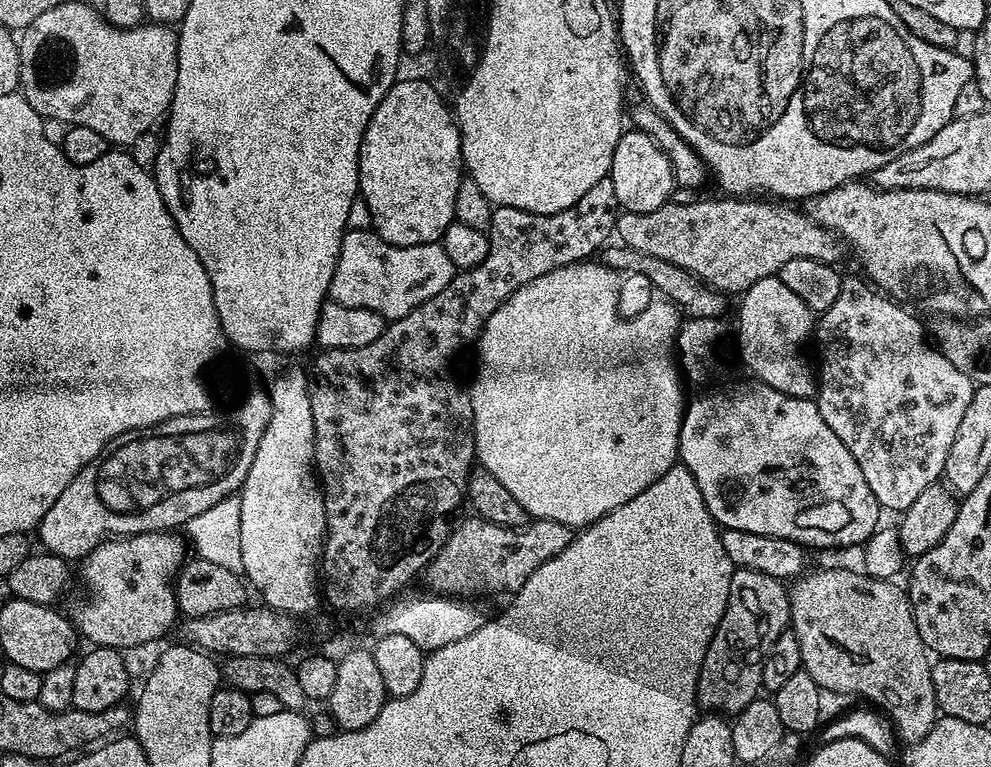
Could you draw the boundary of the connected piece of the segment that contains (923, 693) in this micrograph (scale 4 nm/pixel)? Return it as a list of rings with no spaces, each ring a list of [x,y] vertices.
[[[812,570],[791,585],[788,597],[792,611],[790,630],[798,638],[798,646],[802,650],[803,671],[808,672],[810,678],[814,678],[814,682],[818,682],[821,690],[825,693],[845,692],[848,696],[865,696],[869,700],[869,705],[886,713],[897,737],[905,745],[914,745],[926,738],[926,734],[930,734],[938,719],[932,681],[933,661],[918,634],[912,604],[908,601],[907,591],[901,585],[899,588],[892,580],[866,576],[860,570]]]

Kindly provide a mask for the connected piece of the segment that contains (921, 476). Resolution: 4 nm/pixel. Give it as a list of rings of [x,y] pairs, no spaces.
[[[845,275],[840,281],[840,293],[838,298],[834,298],[834,306],[819,313],[818,323],[814,329],[815,343],[820,343],[818,391],[814,399],[822,418],[826,418],[826,426],[830,426],[830,430],[834,430],[834,434],[838,434],[838,438],[842,438],[846,450],[850,450],[850,454],[854,454],[854,462],[858,462],[858,470],[862,470],[862,478],[866,478],[866,486],[870,486],[870,490],[874,490],[874,498],[878,498],[881,509],[888,511],[889,508],[893,514],[899,514],[905,512],[910,506],[910,502],[914,502],[914,498],[918,498],[918,494],[922,494],[922,490],[926,490],[943,477],[946,457],[950,454],[950,446],[958,435],[958,425],[962,423],[962,417],[966,414],[966,406],[970,406],[972,401],[974,385],[970,378],[966,378],[966,374],[962,374],[962,370],[957,370],[950,363],[950,358],[946,358],[940,353],[940,349],[930,339],[922,320],[920,324],[919,318],[911,316],[907,312],[909,309],[903,303],[889,298],[885,293],[873,287],[867,279],[857,276]]]

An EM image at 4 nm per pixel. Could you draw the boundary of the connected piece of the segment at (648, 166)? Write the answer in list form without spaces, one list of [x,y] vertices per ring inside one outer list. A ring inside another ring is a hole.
[[[625,130],[620,133],[618,146],[614,146],[614,162],[610,179],[614,182],[614,194],[625,212],[649,212],[658,210],[658,206],[673,199],[672,188],[677,187],[676,179],[670,166],[670,158],[645,132]]]

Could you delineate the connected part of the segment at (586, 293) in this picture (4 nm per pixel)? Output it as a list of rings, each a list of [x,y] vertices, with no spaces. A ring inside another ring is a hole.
[[[603,262],[567,264],[522,286],[509,300],[502,302],[494,314],[490,314],[486,326],[480,331],[480,339],[474,345],[476,373],[472,376],[472,384],[470,380],[468,397],[474,414],[476,460],[479,467],[494,474],[494,478],[498,478],[498,482],[502,482],[502,486],[506,486],[506,490],[510,490],[510,494],[522,502],[529,517],[562,522],[573,530],[583,530],[606,514],[618,510],[618,506],[630,502],[630,498],[638,498],[646,486],[654,486],[654,482],[658,482],[666,470],[675,468],[678,464],[678,438],[686,399],[684,400],[684,388],[680,385],[682,376],[674,363],[673,348],[681,323],[680,309],[652,285],[646,274],[614,270]]]

